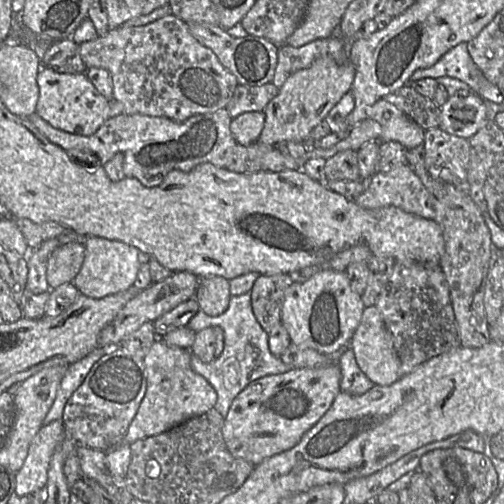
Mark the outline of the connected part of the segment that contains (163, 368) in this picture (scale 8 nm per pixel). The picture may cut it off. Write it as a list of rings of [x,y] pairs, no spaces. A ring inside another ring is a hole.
[[[158,338],[143,359],[147,389],[123,438],[125,444],[161,434],[190,418],[201,416],[214,408],[217,401],[215,389],[192,369],[190,350],[169,346]]]

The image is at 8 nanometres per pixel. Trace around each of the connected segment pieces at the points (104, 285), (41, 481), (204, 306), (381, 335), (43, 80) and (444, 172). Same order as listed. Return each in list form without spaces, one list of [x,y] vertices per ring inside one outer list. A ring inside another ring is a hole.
[[[89,236],[84,246],[84,262],[72,283],[80,294],[91,298],[103,298],[134,286],[139,270],[149,259],[136,247],[118,240]]]
[[[62,420],[52,421],[39,429],[30,443],[21,469],[16,473],[14,492],[17,496],[30,497],[44,491],[52,456],[63,439]]]
[[[221,276],[200,278],[194,299],[201,311],[217,316],[227,309],[232,296],[229,281]]]
[[[376,305],[364,309],[358,326],[353,333],[351,349],[359,368],[374,385],[387,386],[402,377],[401,362],[392,335]]]
[[[43,67],[37,76],[39,98],[35,113],[54,128],[71,134],[94,134],[111,117],[111,99],[103,96],[92,84],[85,72],[59,73],[54,68]]]
[[[439,127],[425,130],[424,162],[428,173],[454,185],[468,181],[469,139],[447,133]]]

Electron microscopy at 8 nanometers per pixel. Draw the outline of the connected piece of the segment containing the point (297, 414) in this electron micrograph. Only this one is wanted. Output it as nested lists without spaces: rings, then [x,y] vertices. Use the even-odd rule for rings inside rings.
[[[336,361],[321,368],[293,368],[249,383],[233,400],[224,417],[222,436],[228,451],[253,466],[294,447],[333,404],[341,391]]]

